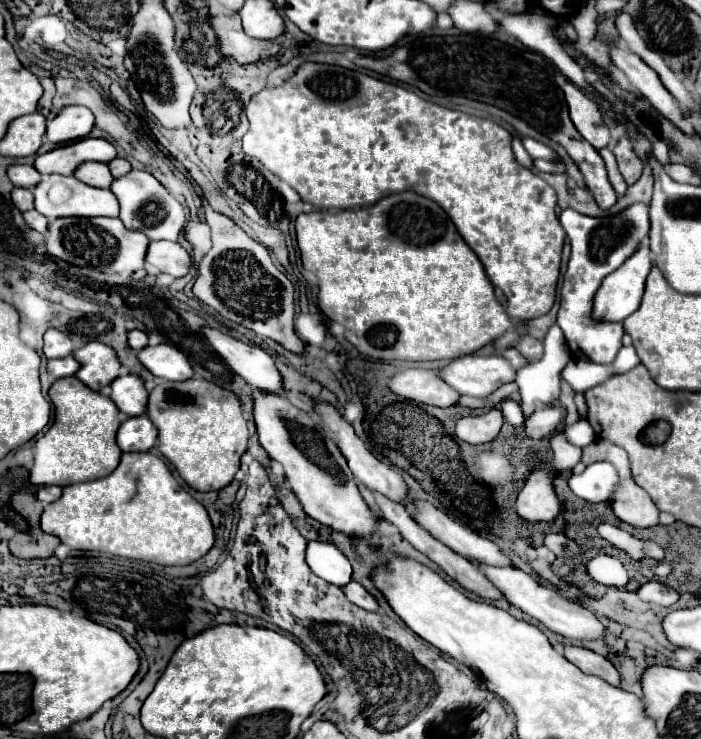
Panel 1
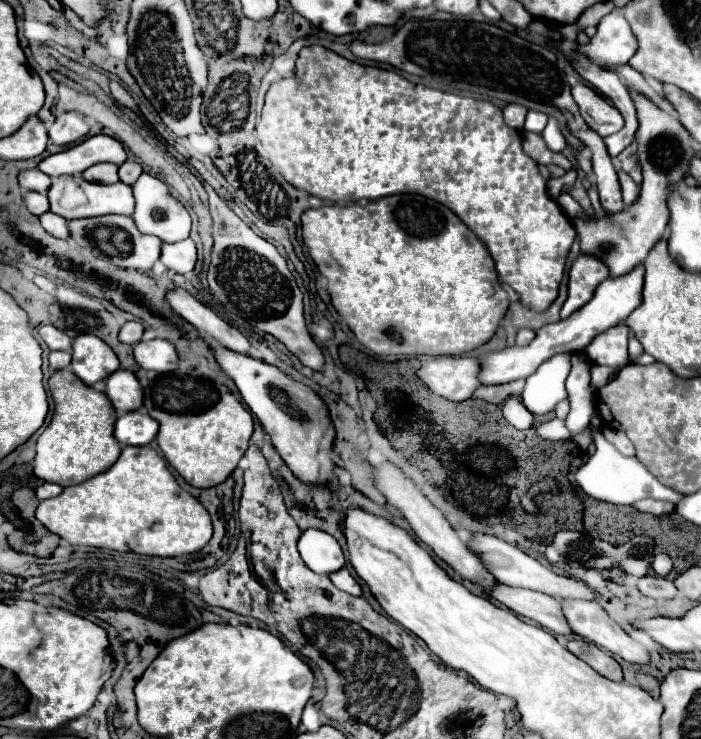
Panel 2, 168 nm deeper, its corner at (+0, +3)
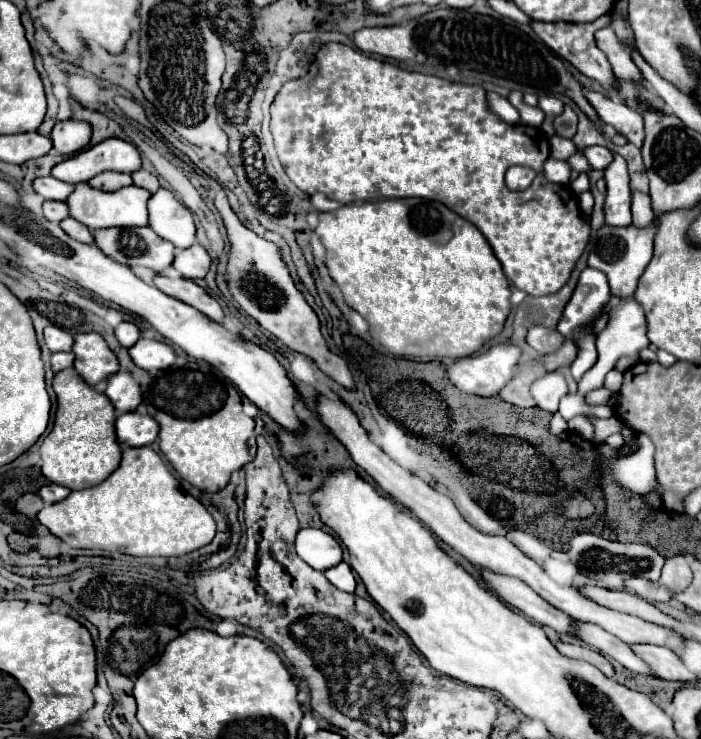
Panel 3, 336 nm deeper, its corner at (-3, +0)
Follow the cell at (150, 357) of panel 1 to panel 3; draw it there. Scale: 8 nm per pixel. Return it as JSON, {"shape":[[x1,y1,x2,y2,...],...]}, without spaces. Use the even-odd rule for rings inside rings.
{"shape":[[139,339,131,349,129,355,133,363,145,371,153,369,169,369,175,363,175,349,167,343,155,339]]}

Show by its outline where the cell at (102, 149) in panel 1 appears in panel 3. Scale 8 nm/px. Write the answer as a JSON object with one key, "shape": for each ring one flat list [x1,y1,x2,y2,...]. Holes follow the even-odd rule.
{"shape":[[105,139,61,163,57,163,51,169,51,175,65,183,87,183,91,177,95,177,101,171,121,171,121,173,133,173,141,167,139,151,123,141,123,139]]}

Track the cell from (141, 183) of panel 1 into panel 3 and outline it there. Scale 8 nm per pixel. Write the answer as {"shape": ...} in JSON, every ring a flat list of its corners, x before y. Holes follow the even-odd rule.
{"shape":[[159,189,147,201,149,227,163,239,171,241,177,249,195,243,195,225,191,211,179,203,169,189]]}

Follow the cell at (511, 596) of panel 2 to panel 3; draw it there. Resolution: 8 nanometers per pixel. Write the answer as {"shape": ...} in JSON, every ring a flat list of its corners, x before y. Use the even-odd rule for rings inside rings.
{"shape":[[573,621,573,633,577,639,581,639,583,643,595,647,597,651,613,657,615,661,619,661,623,667,627,667,629,671,635,673,643,673,643,675,653,675,649,671,649,667,629,649,627,643,623,643,621,639,613,637,611,633,603,631,601,627,593,625,593,623,583,623,583,621]]}

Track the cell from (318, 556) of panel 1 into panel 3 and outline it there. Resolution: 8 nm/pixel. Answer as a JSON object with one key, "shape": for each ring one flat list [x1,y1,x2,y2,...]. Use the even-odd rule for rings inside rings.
{"shape":[[301,529,295,539,297,555,315,571,327,571,341,563,341,545,321,529]]}

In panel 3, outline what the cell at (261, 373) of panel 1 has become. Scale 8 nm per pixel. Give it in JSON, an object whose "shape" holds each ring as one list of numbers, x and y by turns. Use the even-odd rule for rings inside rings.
{"shape":[[155,275,153,283,165,295,175,297,175,299,199,309,203,315,207,315,215,323,223,323,225,315,223,315,219,303,211,295,207,295,207,291,203,287,195,285,191,279,171,279,171,277,163,277,163,275]]}

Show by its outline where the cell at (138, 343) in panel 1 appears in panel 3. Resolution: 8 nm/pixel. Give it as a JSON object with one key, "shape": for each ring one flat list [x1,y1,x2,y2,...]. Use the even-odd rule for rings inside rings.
{"shape":[[121,323,121,325,115,329,115,335,117,335,117,341,119,341,123,347,135,345,137,339,141,337,137,325,133,325,133,323]]}

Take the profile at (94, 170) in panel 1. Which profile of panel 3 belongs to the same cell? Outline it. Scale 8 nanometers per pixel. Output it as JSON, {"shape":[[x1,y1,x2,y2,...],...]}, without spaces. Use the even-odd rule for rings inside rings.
{"shape":[[103,171,99,175,95,175,91,181,87,181,91,187,101,189,101,191,117,191,121,187,127,187,133,183,131,175,127,173,119,173,119,171]]}

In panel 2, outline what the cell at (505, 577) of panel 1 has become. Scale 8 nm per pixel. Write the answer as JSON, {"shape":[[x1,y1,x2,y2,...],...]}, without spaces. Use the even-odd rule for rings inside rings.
{"shape":[[560,600,562,608,564,608,564,616,568,620,568,624,572,626,574,634,582,636,584,640,590,640,592,644,600,646,600,648,606,648,608,652,612,654,618,654,622,656,626,662,632,662,632,664,648,664,650,662,650,652,646,646,642,646,640,642,632,640,620,624,616,624,596,602,584,602,584,600]]}

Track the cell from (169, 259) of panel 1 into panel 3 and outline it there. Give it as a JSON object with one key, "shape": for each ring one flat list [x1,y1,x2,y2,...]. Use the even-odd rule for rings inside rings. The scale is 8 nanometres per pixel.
{"shape":[[191,245,183,251,179,251,173,259,173,267,187,279,197,279,197,277,205,277,211,265,211,257,207,255,207,251,201,245]]}

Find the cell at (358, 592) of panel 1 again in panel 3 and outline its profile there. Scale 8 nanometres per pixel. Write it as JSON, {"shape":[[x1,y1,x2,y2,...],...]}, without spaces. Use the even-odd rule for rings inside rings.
{"shape":[[341,561,337,567,327,569,327,571,325,571,325,577,327,577,337,589,341,589,341,591,345,591,345,593,353,593,355,587,357,587,351,567,349,567,347,563,343,563,343,561]]}

